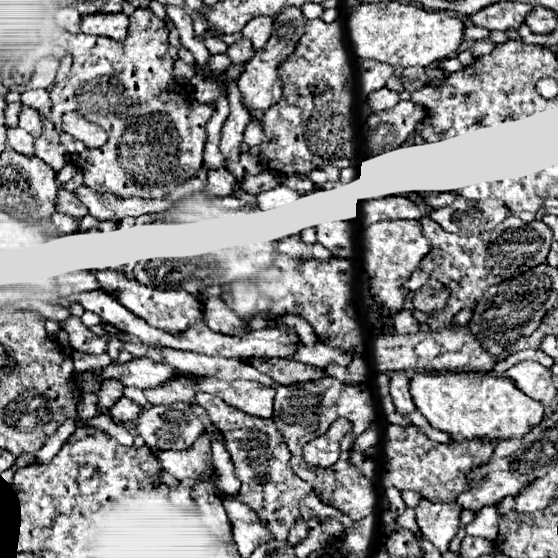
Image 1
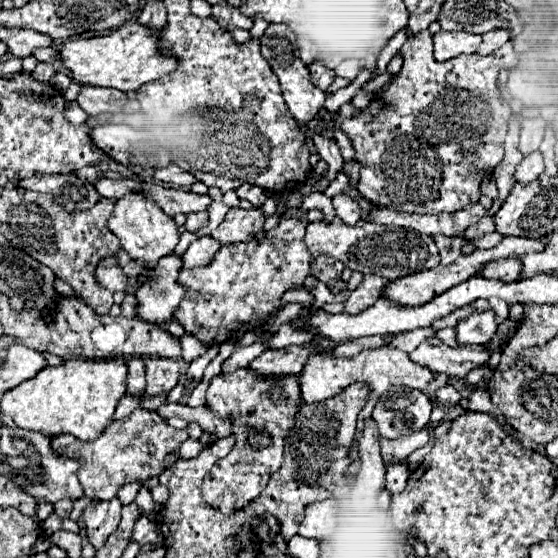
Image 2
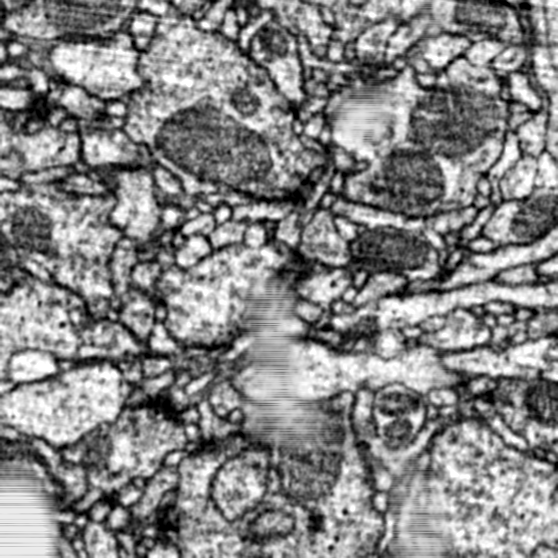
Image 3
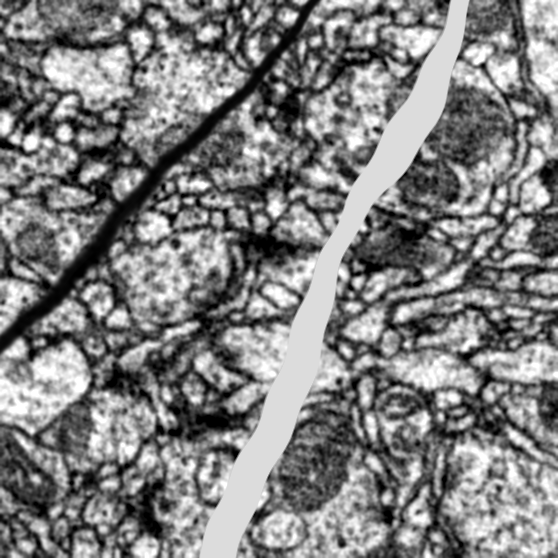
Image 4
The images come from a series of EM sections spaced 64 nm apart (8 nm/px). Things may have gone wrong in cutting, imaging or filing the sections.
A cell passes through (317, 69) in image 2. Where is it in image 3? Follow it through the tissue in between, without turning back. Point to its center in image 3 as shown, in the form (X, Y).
(316, 89)

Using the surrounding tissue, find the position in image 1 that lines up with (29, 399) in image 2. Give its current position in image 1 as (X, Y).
(516, 411)

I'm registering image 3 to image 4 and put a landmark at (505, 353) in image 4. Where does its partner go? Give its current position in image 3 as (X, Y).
(496, 352)

